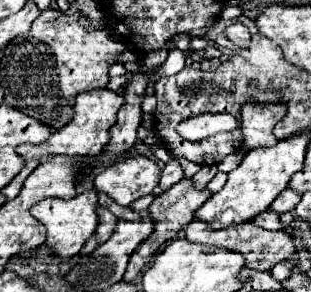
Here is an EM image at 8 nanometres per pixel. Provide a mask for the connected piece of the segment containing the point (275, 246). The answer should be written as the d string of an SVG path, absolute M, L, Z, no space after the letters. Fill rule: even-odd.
M193 220L193 222L185 228L185 236L187 236L191 242L209 244L209 246L219 246L219 248L225 248L225 250L231 250L231 252L241 252L241 254L245 256L245 266L255 268L255 270L263 270L263 272L269 272L275 264L279 264L281 260L291 258L293 252L295 252L295 244L293 244L291 236L289 236L285 230L271 232L271 230L259 228L259 226L253 224L253 222L245 222L245 224L239 224L239 226L233 226L233 228L225 228L225 230L213 232L213 230L207 230L207 226L201 224L199 220ZM259 258L265 258L265 262L259 262Z

